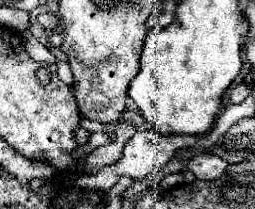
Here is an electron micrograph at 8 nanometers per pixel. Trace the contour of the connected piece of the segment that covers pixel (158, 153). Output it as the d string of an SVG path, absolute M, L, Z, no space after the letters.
M145 128L139 130L123 148L123 156L121 160L117 160L111 166L101 168L97 174L89 174L89 176L73 176L71 184L73 186L87 186L87 188L111 188L117 184L117 180L121 176L129 176L133 180L145 178L147 174L157 172L159 168L163 168L177 150L181 148L193 148L199 146L199 138L197 136L159 136L159 132L155 132L155 128Z

